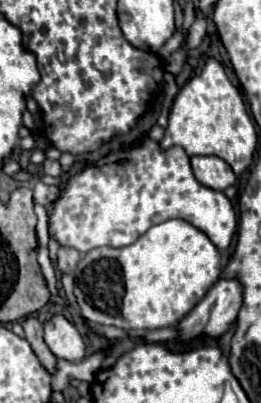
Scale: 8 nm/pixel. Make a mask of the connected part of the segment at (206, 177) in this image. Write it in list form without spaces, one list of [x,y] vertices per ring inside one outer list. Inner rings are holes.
[[[192,157],[190,163],[192,163],[194,177],[210,189],[224,191],[236,181],[236,175],[232,173],[230,165],[220,157]]]

